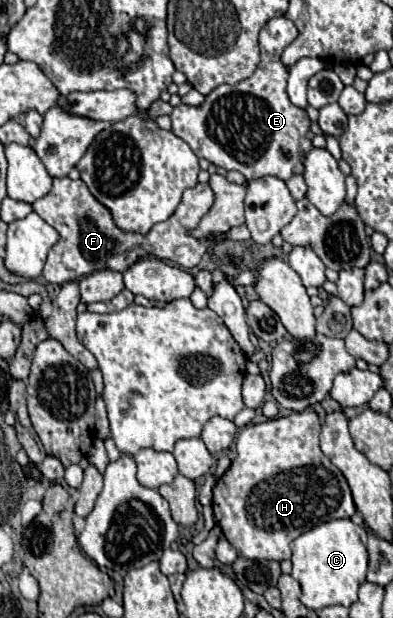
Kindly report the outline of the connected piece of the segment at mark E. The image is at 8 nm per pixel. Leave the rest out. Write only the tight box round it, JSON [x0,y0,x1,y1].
[172,17,312,181]

